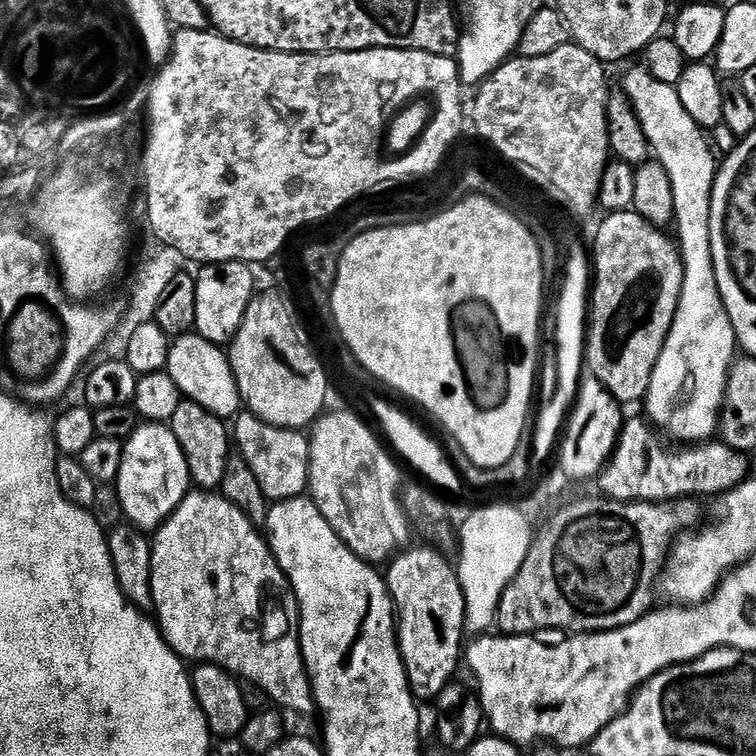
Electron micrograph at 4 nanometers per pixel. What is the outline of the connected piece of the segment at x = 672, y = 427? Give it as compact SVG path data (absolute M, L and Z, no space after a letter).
M637 66L625 74L622 91L631 102L634 114L646 134L655 163L668 171L670 190L674 190L672 199L672 218L674 229L676 228L674 240L684 263L682 294L678 302L678 310L674 314L670 334L662 346L662 354L658 354L658 362L654 366L654 374L650 378L650 386L648 393L644 395L642 408L648 411L647 419L665 437L673 436L676 442L691 446L707 442L717 435L720 426L720 409L724 407L724 390L728 385L728 371L732 369L738 356L736 331L720 297L710 250L710 198L716 181L718 156L705 129L700 128L698 122L690 118L690 114L686 114L686 106L682 106L682 98L678 98L673 85L658 82L648 73L647 68Z

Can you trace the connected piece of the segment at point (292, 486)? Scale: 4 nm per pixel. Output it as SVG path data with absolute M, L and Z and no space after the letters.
M247 410L241 411L234 420L234 448L244 459L246 466L258 478L262 494L269 502L294 500L308 492L308 475L310 474L309 437L295 428L279 428L262 422Z

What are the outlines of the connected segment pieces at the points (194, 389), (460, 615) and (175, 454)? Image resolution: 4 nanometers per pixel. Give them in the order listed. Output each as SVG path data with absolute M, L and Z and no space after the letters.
M195 334L177 336L171 341L171 345L166 370L170 378L178 382L181 397L198 402L198 406L210 410L210 414L214 414L219 420L231 421L241 411L242 401L227 351L221 345L212 344Z
M431 546L409 547L401 551L387 565L386 583L392 596L393 605L398 613L398 639L400 657L404 660L404 669L408 675L408 685L412 687L412 695L417 701L435 701L438 694L447 684L453 683L456 667L462 664L462 645L465 643L464 595L457 569L447 555L437 552Z
M141 423L123 445L122 466L114 485L121 500L123 519L145 534L155 533L193 487L186 454L182 454L182 446L178 446L178 438L174 438L168 424Z

